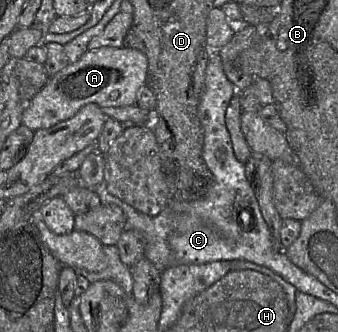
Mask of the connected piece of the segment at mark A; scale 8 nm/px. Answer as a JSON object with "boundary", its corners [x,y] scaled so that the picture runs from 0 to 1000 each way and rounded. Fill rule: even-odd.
{"boundary":[[[305,142],[257,154],[231,184],[201,193],[160,229],[145,232],[68,334],[62,370],[104,398],[118,389],[142,389],[180,364],[207,358],[260,313],[284,313],[296,325],[402,316],[408,280],[435,250],[435,214],[435,169],[411,151],[376,142]]]}

